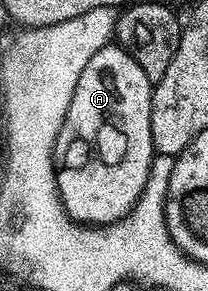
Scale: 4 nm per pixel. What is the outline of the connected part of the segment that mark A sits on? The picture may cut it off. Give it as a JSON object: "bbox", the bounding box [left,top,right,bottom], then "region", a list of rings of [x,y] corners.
{"bbox":[54,44,156,222],"region":[[[107,44],[88,60],[54,145],[58,192],[75,222],[118,222],[138,203],[156,153],[150,127],[153,107],[152,83],[127,50]]]}

